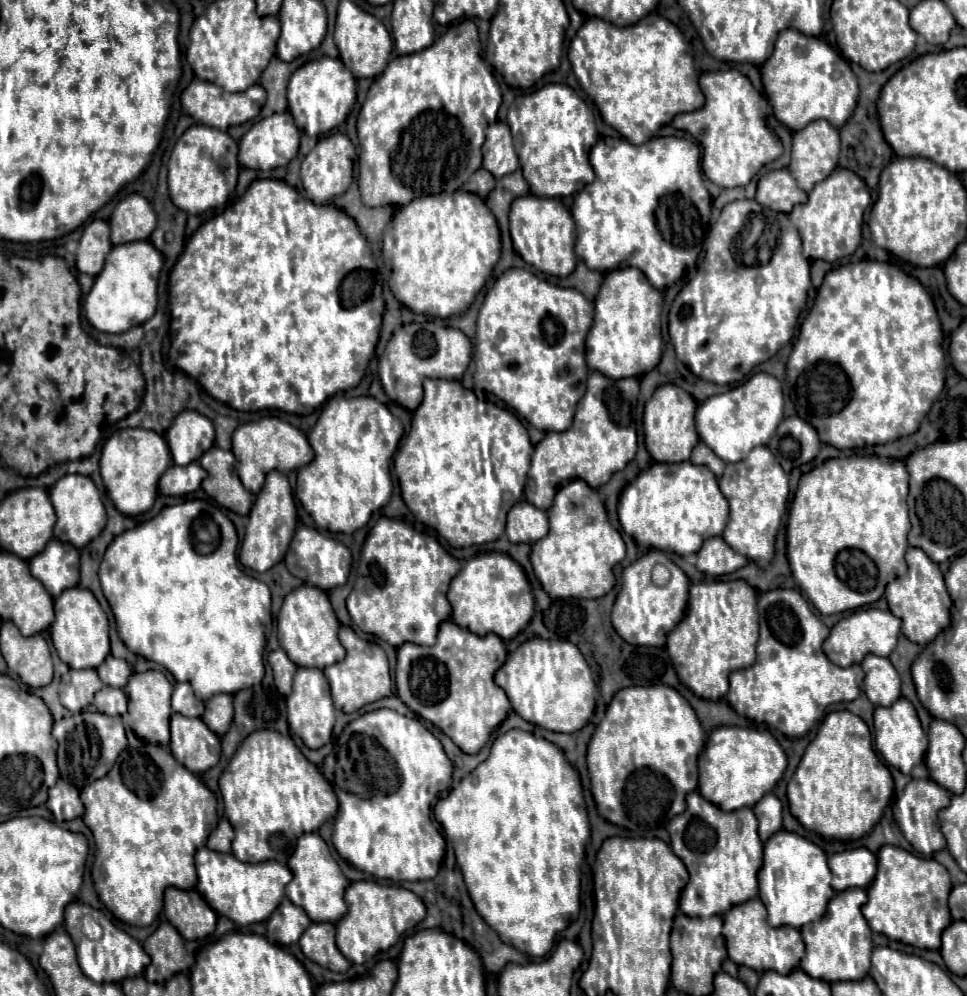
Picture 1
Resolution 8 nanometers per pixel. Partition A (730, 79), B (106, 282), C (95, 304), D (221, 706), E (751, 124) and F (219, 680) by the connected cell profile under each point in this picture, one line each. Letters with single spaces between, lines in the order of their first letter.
A E
B C
D
F

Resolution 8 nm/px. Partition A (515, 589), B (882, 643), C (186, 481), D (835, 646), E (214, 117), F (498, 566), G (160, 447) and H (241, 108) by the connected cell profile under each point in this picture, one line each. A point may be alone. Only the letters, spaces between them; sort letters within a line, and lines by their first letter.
A F
B D
C
E H
G

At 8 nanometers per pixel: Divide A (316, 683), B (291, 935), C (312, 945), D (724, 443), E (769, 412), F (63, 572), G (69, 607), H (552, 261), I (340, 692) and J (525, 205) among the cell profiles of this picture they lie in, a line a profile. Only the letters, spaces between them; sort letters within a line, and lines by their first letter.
A
B
C
D E
F
G
H J
I

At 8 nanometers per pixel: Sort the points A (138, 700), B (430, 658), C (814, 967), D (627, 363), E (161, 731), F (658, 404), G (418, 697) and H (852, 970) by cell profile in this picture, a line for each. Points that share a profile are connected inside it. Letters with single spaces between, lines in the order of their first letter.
A E
B G
C H
D
F

